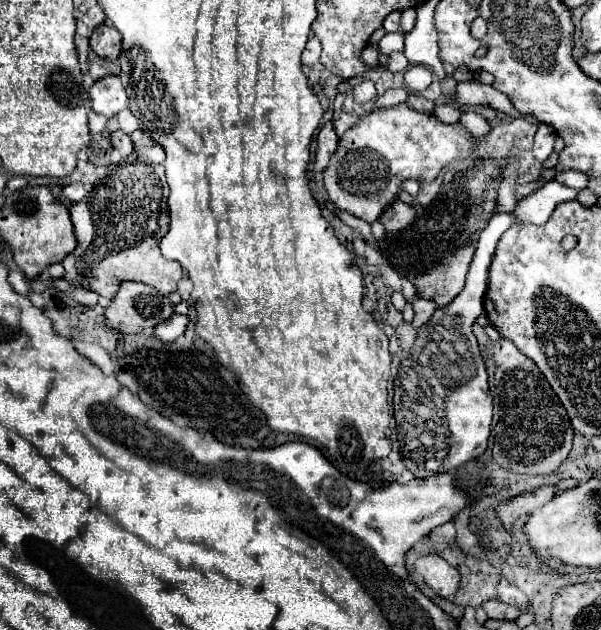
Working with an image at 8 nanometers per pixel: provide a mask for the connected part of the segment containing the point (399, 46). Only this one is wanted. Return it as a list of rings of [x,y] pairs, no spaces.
[[[385,34],[379,42],[379,50],[381,54],[403,50],[403,34]]]

